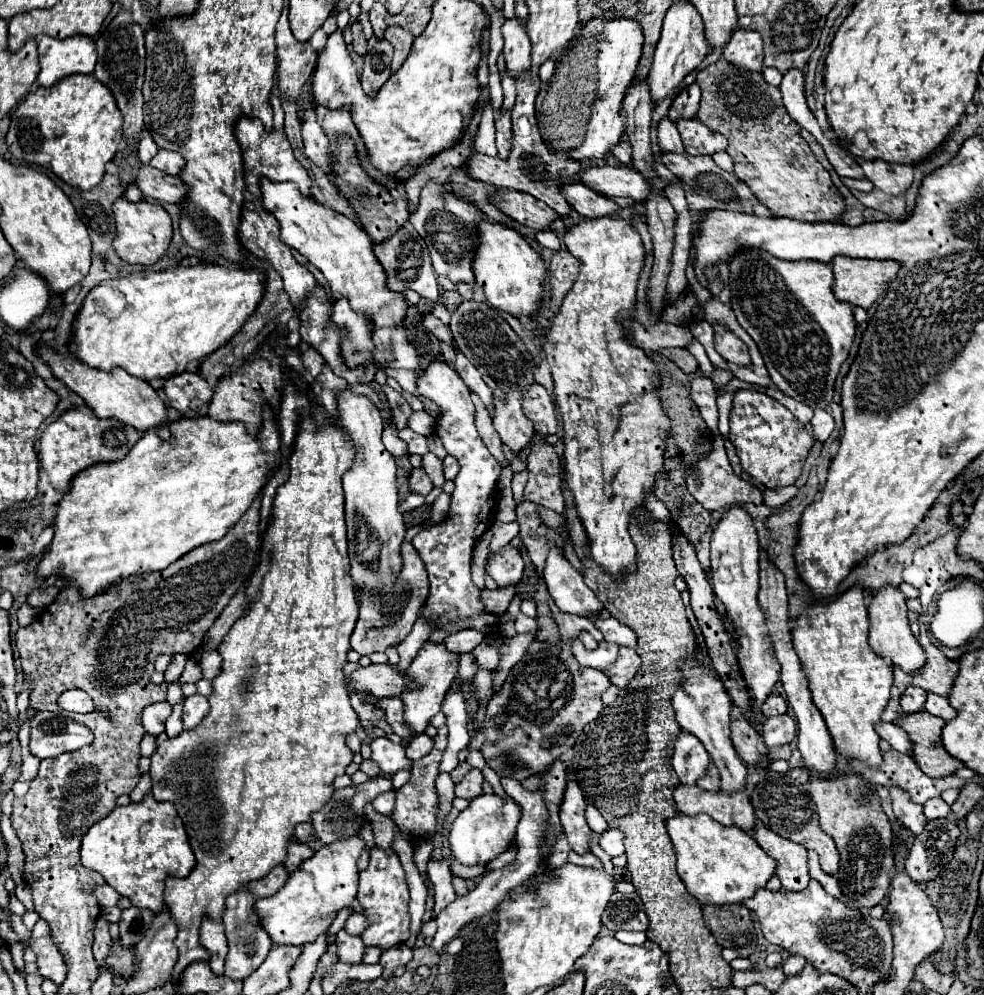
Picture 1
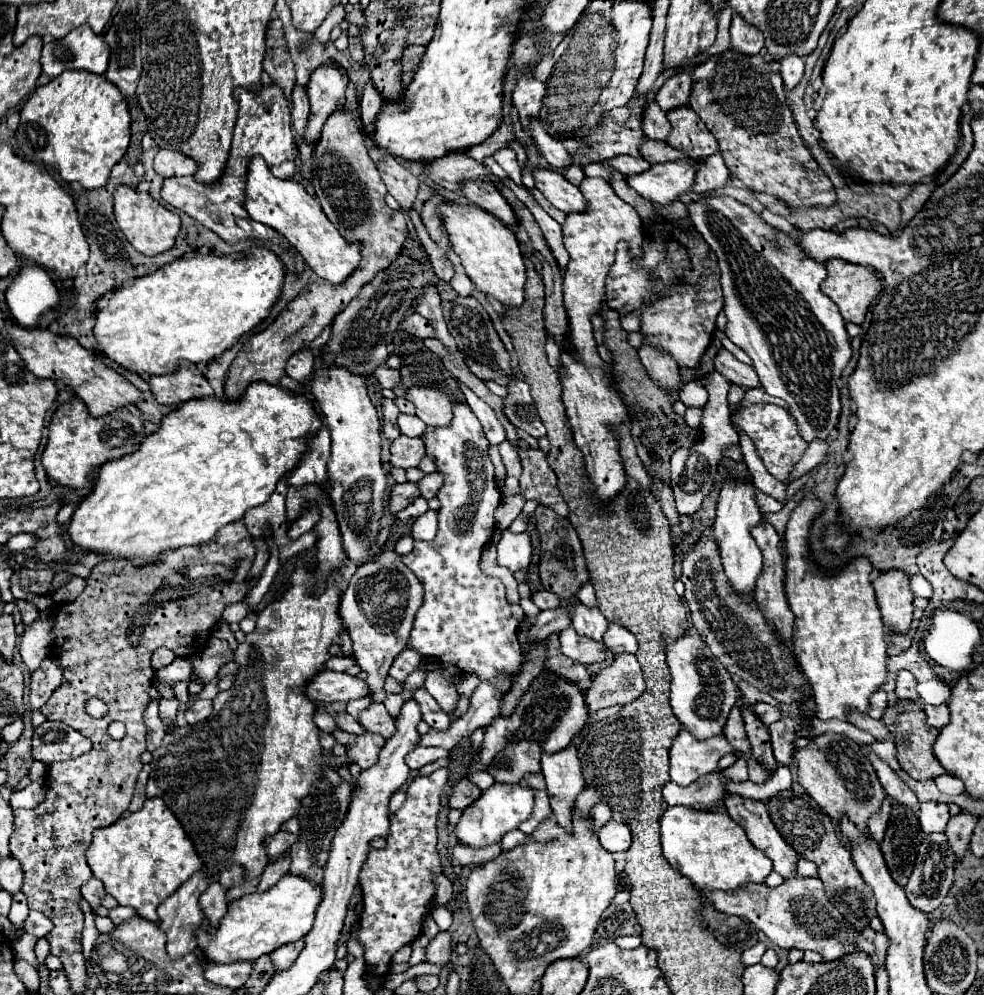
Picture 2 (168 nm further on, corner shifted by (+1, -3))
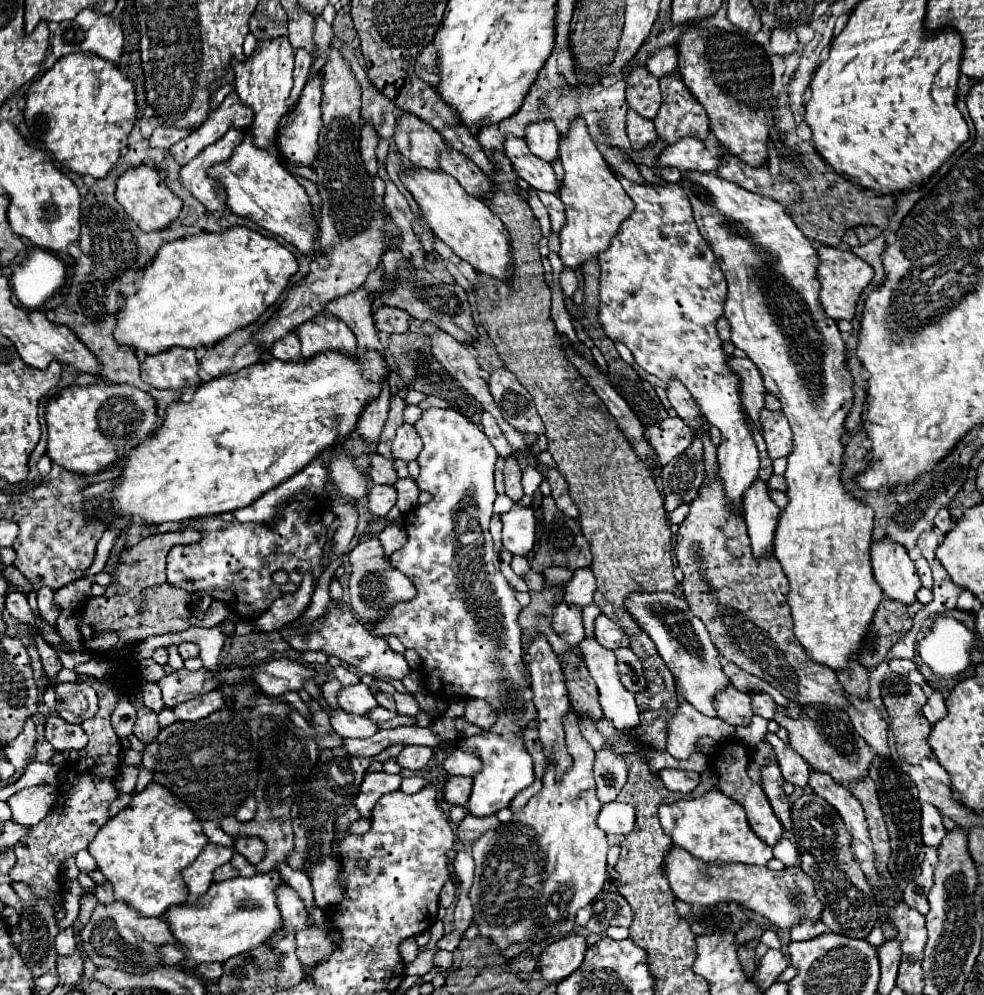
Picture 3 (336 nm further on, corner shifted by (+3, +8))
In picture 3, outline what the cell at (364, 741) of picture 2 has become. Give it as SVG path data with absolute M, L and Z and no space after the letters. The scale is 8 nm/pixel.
M340 707L330 709L330 725L334 727L334 731L348 739L366 739L372 737L374 733L378 733L378 725L366 717L358 717L358 715L350 715L348 711L340 711Z

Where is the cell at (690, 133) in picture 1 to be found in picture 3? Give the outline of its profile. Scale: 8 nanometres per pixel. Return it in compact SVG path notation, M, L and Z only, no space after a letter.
M678 73L664 75L660 79L662 107L654 117L656 133L668 145L680 141L682 137L708 137L708 115L702 105L684 87Z

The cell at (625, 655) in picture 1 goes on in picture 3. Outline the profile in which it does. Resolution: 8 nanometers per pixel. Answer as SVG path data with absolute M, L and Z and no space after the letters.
M616 649L616 659L618 659L618 675L622 679L622 685L630 693L638 693L646 687L642 663L630 649Z

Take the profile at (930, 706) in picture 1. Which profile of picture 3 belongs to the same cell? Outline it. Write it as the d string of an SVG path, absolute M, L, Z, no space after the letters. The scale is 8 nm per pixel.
M934 691L934 693L928 697L928 703L924 705L922 713L924 713L924 717L928 719L928 723L930 723L930 725L938 723L938 721L946 715L944 697L942 697L942 693L940 693L940 691Z

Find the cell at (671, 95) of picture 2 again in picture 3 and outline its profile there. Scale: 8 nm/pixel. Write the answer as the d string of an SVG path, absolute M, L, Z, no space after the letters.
M662 47L662 49L656 49L648 61L646 61L646 67L648 71L654 75L654 77L664 77L668 73L674 73L678 69L678 53L674 47Z

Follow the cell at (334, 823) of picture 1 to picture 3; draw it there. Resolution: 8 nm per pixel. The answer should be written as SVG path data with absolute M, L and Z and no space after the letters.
M238 837L234 843L236 851L244 855L252 865L258 865L266 855L266 845L258 837Z

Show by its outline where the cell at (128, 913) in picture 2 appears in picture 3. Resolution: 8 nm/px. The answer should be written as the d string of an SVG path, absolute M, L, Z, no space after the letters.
M104 881L104 883L96 883L96 885L94 885L94 895L96 895L96 899L98 899L100 903L110 903L110 901L114 901L112 887L110 887L108 881Z

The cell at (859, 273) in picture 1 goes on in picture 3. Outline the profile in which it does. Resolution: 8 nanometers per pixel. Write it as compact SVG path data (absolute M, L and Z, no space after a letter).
M822 245L818 247L818 259L820 259L820 265L816 269L816 279L820 281L822 289L820 289L820 303L826 311L826 315L830 319L846 319L846 321L852 321L854 313L856 313L856 303L858 303L858 297L860 293L864 291L864 287L870 283L874 271L872 267L862 261L860 257L856 257L854 253L850 251L840 251L840 249L834 249L834 247L828 247L828 245Z

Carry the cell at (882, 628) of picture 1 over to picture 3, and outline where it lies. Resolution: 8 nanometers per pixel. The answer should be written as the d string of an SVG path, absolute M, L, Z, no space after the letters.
M886 537L872 543L872 569L884 595L906 605L916 599L916 591L922 583L914 563L900 543Z

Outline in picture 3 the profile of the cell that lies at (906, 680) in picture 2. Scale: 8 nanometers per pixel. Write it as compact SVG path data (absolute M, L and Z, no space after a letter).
M892 659L888 661L890 663L890 669L898 675L908 675L910 669L916 669L916 663L914 661L906 661L906 659Z

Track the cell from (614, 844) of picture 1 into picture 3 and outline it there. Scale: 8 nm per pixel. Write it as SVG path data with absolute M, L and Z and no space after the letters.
M612 801L602 805L598 815L598 827L608 835L628 835L636 823L636 811L628 803Z

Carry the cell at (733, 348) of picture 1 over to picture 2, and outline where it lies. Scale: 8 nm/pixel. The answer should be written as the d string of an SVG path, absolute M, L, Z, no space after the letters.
M720 348L720 352L714 358L714 366L716 370L720 370L722 376L728 378L728 382L732 384L740 384L744 388L756 388L760 386L758 382L758 374L752 366L740 362L734 354L730 354L726 348Z

